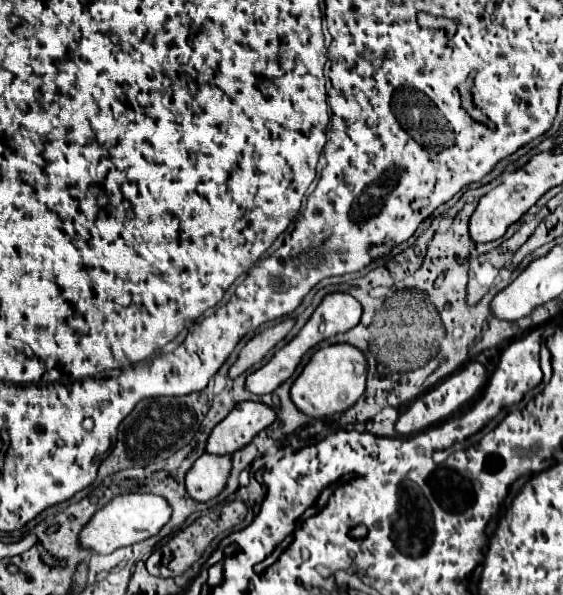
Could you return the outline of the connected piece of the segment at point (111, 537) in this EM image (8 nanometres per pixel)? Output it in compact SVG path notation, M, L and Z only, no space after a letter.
M129 492L129 494L119 494L115 496L105 508L101 508L89 524L83 528L79 540L83 548L91 548L99 554L111 554L117 548L137 544L141 540L147 540L155 536L171 518L171 506L167 498L159 494L139 494L139 492Z

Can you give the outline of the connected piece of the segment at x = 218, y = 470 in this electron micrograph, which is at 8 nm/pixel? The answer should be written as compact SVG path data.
M205 452L197 458L193 468L187 472L185 486L187 492L199 500L207 502L215 496L219 496L227 484L227 478L231 474L231 456L217 456Z

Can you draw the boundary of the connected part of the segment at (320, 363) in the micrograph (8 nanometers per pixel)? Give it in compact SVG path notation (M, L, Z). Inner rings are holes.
M331 344L325 348L319 348L309 364L303 368L299 378L291 386L291 398L295 400L295 406L301 412L307 412L309 416L321 418L331 416L335 412L349 410L365 392L365 380L367 380L367 358L363 350L351 346L351 344Z

